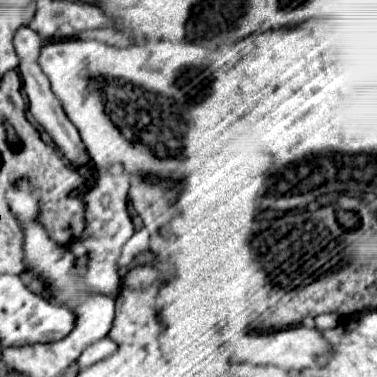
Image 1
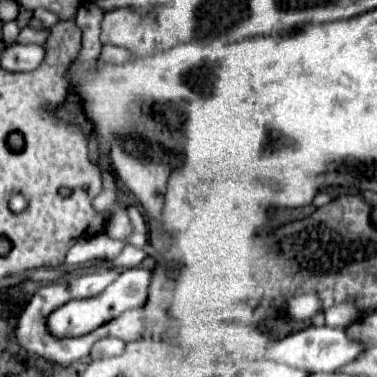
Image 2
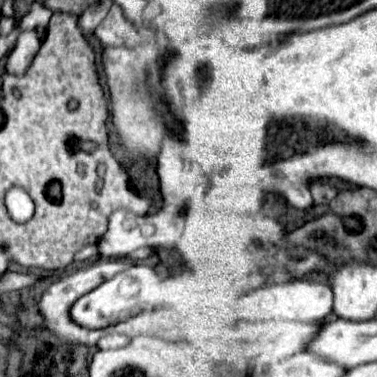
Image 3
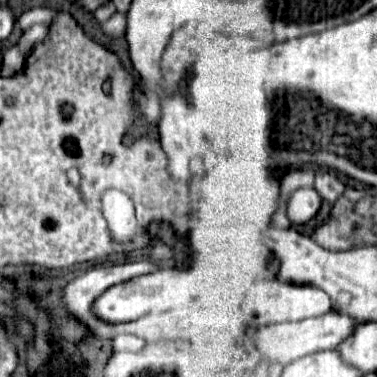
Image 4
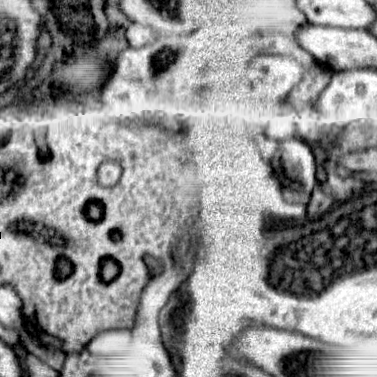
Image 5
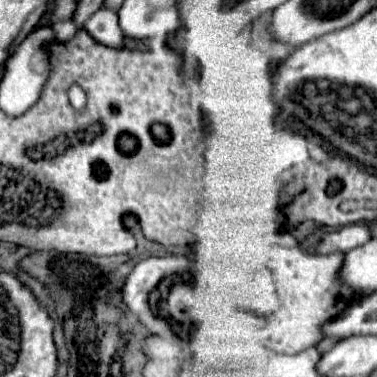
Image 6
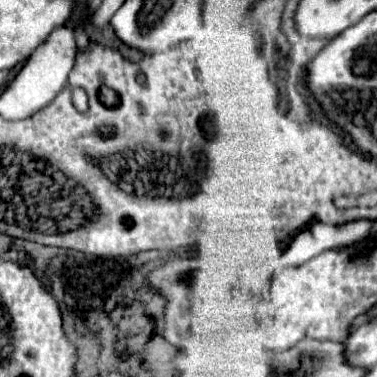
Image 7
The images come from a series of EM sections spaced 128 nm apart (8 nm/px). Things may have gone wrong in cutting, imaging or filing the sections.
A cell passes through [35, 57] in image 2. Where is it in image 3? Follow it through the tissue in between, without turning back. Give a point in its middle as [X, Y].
[23, 56]

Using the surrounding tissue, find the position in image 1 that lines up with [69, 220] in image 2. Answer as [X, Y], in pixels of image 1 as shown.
[69, 220]

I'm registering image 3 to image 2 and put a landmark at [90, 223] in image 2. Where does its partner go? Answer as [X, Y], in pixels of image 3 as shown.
[90, 222]

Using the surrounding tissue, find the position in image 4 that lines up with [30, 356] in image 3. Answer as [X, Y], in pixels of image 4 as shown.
[27, 358]

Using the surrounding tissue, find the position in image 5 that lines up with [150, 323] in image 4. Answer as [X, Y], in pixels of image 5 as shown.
[152, 55]

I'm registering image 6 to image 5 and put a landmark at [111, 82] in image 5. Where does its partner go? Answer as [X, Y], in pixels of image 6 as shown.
[109, 298]

